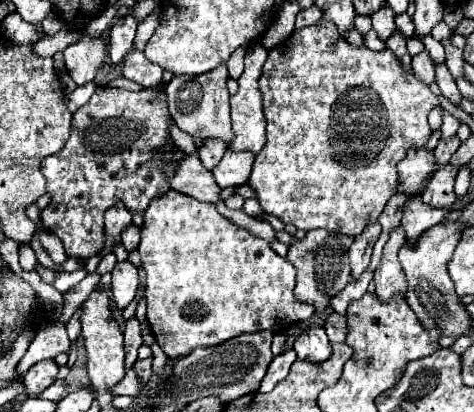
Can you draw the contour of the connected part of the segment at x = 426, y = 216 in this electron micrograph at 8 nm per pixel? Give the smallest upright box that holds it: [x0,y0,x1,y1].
[401,191,448,247]

